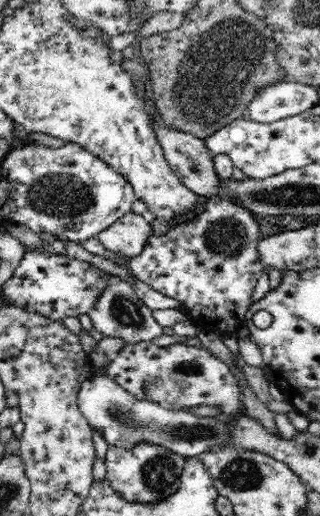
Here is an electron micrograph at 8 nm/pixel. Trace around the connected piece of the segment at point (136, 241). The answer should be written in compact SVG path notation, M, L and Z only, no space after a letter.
M129 212L99 232L96 239L107 250L121 254L128 260L143 250L147 237L152 233L150 223L149 216Z

